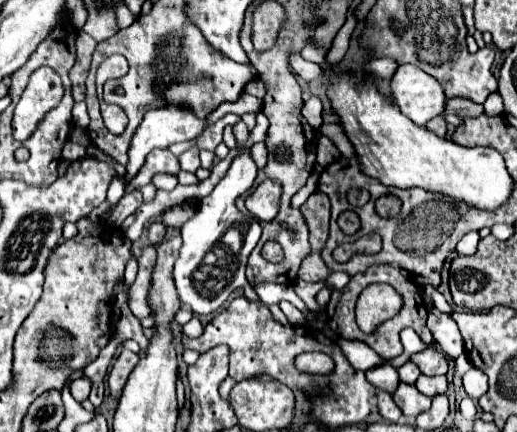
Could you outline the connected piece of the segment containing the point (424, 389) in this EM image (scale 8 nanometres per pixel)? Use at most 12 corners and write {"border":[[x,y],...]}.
{"border":[[420,375],[420,393],[428,397],[446,393],[446,377]]}

